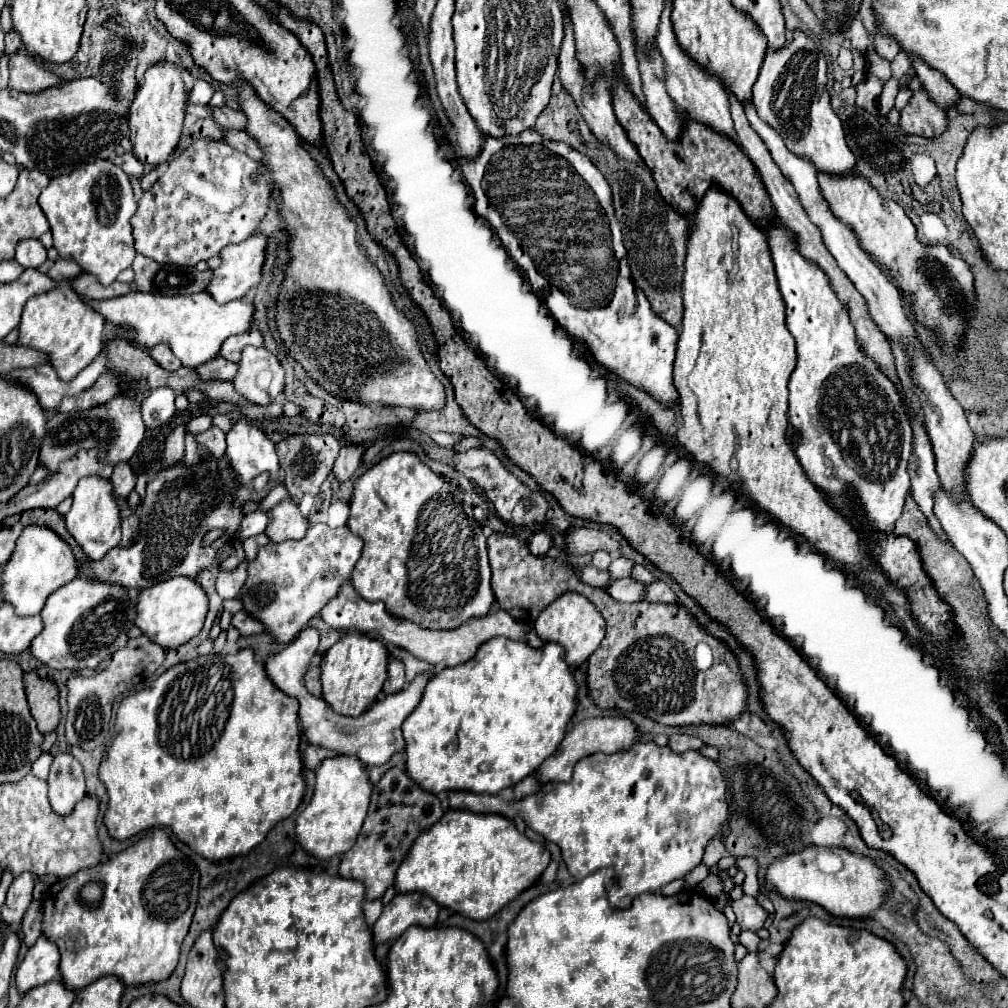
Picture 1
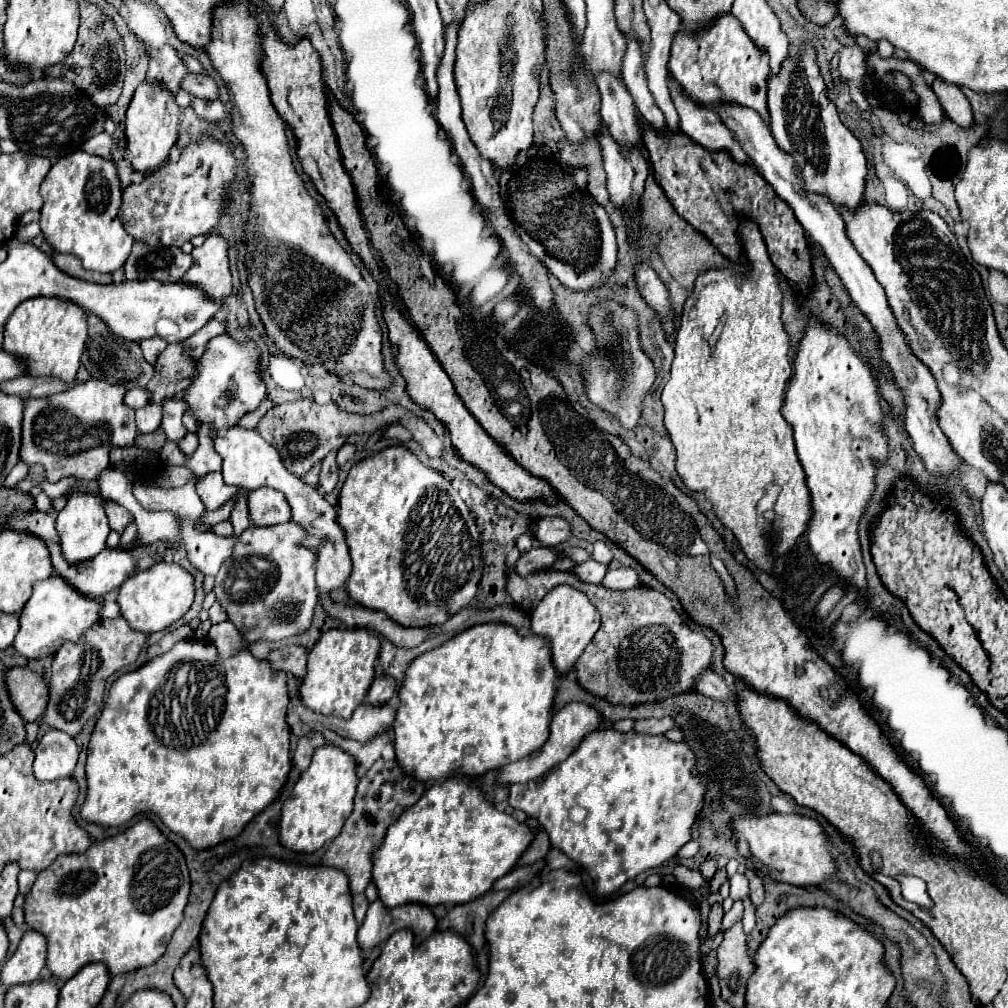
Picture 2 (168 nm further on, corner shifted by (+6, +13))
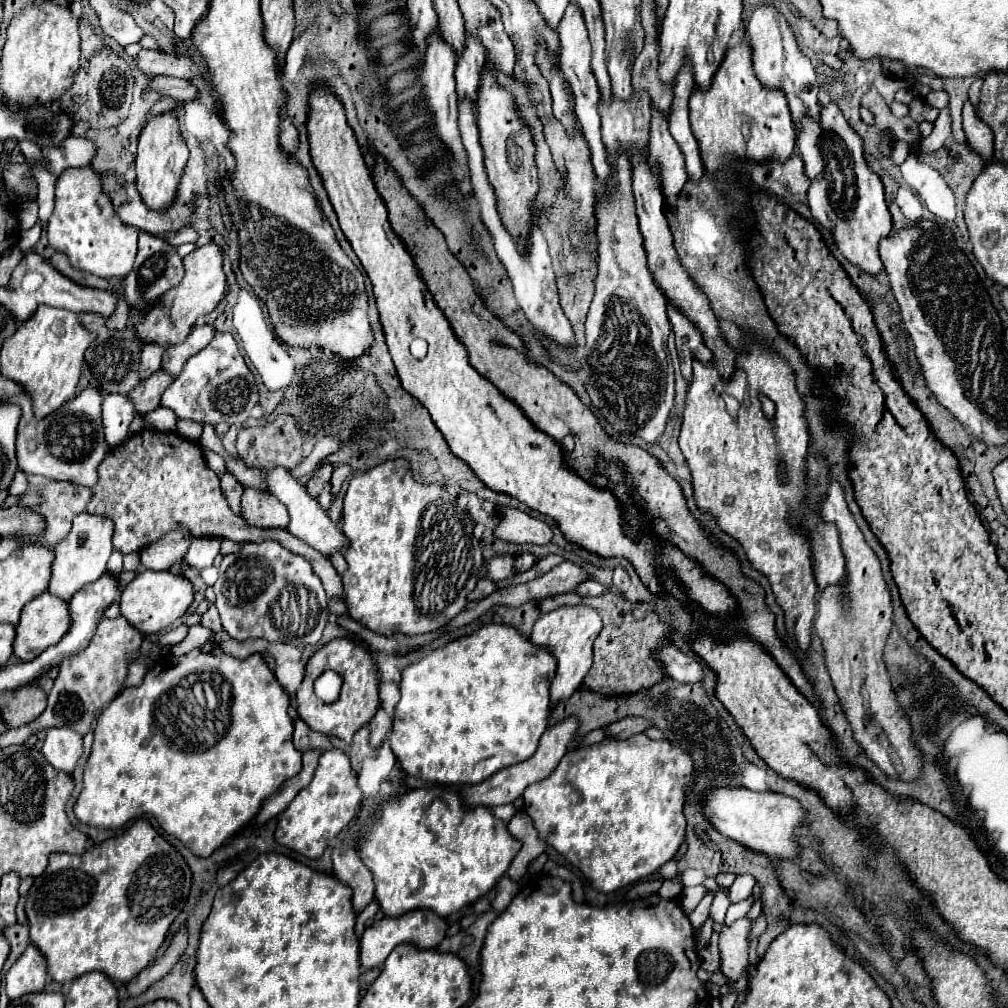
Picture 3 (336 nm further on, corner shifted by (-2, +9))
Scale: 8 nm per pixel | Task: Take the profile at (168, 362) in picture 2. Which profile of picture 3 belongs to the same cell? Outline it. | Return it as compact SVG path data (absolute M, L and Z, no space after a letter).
M158 369L156 373L152 373L152 377L140 381L140 385L136 385L136 389L132 389L132 393L128 395L134 401L136 411L150 413L150 411L158 409L162 393L168 385L172 385L172 381L174 381L174 377L164 369Z

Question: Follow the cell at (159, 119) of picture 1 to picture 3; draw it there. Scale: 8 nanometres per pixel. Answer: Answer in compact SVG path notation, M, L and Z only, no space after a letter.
M168 111L150 119L140 133L138 151L136 151L136 175L138 175L136 187L150 209L166 209L166 205L172 203L172 197L176 195L176 185L180 181L186 161L188 161L188 147L180 139L176 113Z

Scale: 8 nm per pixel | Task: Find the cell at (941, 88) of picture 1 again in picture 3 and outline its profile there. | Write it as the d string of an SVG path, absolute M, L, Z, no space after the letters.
M966 101L962 107L962 121L964 121L964 133L968 139L968 145L972 145L972 149L976 149L978 153L984 153L984 159L990 161L992 159L992 131L988 129L988 125L980 121L970 101Z

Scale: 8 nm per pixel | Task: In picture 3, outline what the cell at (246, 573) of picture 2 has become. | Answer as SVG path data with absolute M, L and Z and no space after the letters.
M278 541L242 543L236 553L226 555L214 591L222 627L236 641L262 637L296 647L316 645L330 615L324 589L310 563Z

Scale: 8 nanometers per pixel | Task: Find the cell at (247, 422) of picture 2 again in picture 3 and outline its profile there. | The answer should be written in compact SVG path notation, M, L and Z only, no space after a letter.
M232 425L232 427L226 431L224 439L222 439L224 449L226 449L232 457L238 457L238 451L236 451L236 435L238 435L238 427L236 427L236 425Z

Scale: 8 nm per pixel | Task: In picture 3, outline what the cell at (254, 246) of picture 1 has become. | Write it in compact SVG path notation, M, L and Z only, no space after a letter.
M214 243L202 245L196 251L192 251L190 255L186 255L184 257L184 271L186 273L184 273L182 283L158 299L158 301L168 301L168 317L164 317L164 313L152 313L152 317L148 317L148 321L144 321L144 325L140 325L140 329L136 329L140 339L144 343L148 343L148 341L170 343L170 345L182 343L188 337L190 329L194 327L196 319L212 313L216 309L216 305L230 291L230 285L228 285L226 275L222 271L222 261L224 261L224 251Z

